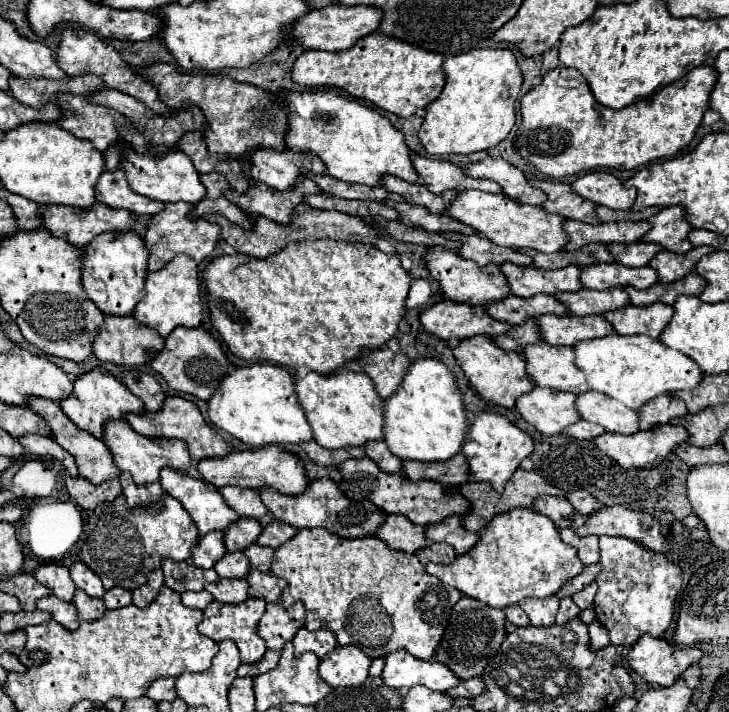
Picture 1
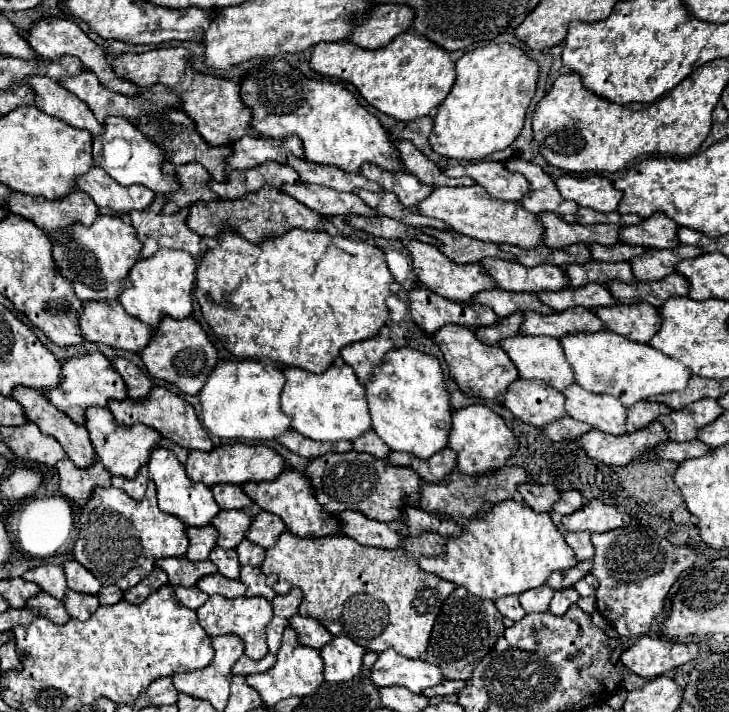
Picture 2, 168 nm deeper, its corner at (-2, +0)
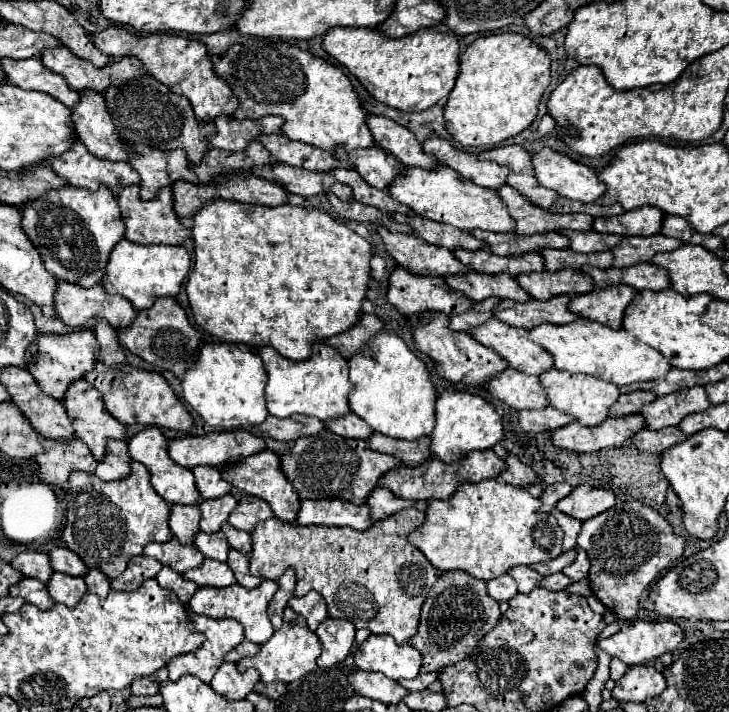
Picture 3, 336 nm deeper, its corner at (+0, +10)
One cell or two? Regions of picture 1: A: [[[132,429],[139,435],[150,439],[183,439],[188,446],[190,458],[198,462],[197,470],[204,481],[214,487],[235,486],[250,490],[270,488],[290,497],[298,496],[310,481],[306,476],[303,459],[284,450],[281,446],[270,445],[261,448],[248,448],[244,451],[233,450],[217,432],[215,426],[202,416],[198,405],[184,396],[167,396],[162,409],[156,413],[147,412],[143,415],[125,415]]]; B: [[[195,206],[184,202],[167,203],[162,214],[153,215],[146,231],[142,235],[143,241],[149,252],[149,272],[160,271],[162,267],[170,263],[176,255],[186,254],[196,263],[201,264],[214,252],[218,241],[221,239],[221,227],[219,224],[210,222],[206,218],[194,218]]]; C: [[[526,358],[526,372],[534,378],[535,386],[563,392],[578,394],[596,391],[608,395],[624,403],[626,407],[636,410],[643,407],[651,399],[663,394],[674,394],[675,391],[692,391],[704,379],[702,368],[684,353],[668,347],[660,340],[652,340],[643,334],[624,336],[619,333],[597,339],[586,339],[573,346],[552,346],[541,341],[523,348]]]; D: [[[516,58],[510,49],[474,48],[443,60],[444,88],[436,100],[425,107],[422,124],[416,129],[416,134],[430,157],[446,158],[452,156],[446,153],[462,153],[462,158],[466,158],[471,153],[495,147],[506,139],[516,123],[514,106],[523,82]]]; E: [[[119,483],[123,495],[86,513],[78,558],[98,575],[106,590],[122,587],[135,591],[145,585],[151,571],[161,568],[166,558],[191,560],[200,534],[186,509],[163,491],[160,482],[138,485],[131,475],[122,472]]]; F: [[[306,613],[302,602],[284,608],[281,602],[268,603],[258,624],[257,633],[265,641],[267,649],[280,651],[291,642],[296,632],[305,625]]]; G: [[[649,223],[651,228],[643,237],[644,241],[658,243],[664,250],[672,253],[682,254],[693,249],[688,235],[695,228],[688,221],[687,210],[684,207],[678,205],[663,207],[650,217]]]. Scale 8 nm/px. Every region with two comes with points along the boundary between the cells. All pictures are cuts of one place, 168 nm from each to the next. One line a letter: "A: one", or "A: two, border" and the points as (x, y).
A: two, border (233, 450), (223, 456), (203, 458), (198, 462)
B: one
C: two, border (573, 346), (575, 365), (585, 375), (589, 389)
D: one
E: two, border (123, 495), (127, 503), (132, 507), (158, 503), (166, 495)
F: one
G: one

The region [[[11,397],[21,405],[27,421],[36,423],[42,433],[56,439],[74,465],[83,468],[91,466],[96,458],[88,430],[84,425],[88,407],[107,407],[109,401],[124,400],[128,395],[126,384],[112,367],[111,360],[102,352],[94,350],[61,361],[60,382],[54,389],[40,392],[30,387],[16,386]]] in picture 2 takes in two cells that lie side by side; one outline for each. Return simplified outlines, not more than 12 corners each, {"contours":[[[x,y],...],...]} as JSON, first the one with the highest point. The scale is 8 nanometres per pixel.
{"contours":[[[98,350],[61,361],[44,396],[77,425],[88,407],[128,397]],[[30,387],[11,393],[27,421],[60,443],[78,468],[95,462],[85,425],[77,425]]]}

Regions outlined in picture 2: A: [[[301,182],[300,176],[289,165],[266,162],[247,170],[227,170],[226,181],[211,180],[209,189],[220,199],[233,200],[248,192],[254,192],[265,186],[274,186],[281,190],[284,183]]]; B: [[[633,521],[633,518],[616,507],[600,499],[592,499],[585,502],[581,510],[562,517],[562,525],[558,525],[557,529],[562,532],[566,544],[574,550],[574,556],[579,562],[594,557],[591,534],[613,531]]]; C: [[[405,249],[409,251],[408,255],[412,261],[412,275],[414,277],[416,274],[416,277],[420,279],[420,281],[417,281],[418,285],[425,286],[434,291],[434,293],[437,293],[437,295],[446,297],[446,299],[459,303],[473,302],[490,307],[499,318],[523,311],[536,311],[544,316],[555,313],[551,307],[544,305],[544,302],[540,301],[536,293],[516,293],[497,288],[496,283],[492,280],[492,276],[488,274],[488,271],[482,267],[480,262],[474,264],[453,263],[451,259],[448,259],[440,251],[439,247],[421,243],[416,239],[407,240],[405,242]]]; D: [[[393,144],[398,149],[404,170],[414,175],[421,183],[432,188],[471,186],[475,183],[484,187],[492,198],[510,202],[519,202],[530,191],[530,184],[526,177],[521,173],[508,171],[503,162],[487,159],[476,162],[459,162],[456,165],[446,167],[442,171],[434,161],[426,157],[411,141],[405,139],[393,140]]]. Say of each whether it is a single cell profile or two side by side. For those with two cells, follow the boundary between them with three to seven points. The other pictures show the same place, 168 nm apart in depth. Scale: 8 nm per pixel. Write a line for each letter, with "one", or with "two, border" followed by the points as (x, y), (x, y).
A: one
B: two, border (562, 524), (567, 530), (587, 530), (590, 534)
C: two, border (496, 288), (482, 290), (471, 301)
D: two, border (442, 171), (448, 176), (453, 177), (467, 175), (474, 182)

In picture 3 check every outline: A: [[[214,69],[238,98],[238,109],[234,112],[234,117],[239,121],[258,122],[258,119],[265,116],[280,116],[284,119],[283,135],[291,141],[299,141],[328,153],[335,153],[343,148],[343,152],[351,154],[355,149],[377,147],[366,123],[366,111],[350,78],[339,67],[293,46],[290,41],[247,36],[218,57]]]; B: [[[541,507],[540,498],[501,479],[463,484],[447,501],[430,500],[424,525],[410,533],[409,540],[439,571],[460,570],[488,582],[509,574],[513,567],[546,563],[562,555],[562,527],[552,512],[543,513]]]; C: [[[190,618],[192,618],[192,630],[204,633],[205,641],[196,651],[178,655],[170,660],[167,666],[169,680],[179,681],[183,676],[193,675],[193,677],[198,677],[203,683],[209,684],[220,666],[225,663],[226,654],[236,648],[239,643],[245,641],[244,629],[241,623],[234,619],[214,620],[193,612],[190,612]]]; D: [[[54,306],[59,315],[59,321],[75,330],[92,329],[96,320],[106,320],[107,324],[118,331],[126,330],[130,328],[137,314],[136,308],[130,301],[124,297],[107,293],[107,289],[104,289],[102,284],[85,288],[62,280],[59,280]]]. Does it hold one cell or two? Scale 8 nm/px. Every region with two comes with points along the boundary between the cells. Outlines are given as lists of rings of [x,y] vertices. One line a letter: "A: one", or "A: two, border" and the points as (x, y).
A: one
B: one
C: one
D: one

